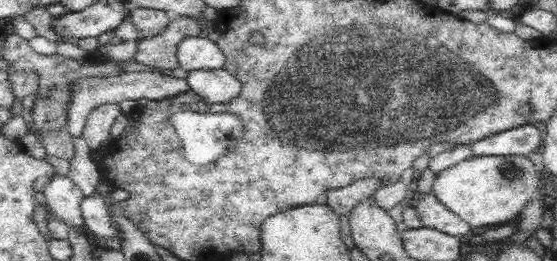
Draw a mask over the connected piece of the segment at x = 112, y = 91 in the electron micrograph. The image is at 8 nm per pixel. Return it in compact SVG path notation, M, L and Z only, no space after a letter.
M143 69L138 72L117 72L108 76L85 76L75 78L68 89L68 104L66 105L66 128L71 137L81 137L89 113L94 107L104 103L121 103L127 99L149 99L161 101L163 99L191 93L191 86L186 79L153 72L153 69Z

